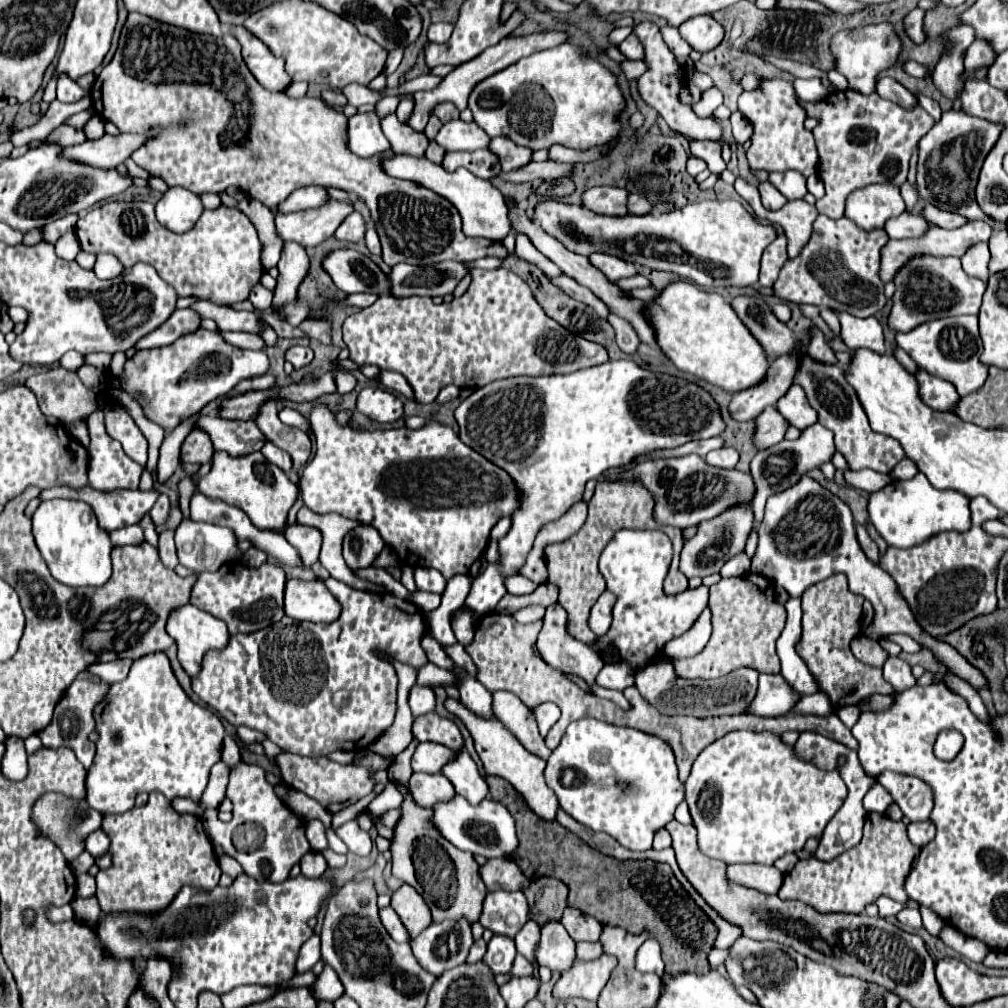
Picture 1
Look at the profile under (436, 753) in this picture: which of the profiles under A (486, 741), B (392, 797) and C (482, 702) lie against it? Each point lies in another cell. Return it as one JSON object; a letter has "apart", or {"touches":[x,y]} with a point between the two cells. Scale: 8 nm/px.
{"A":"apart","B":"apart","C":"apart"}

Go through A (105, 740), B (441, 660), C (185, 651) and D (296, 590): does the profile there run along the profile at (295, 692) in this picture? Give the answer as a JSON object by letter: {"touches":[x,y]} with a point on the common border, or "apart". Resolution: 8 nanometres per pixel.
{"A":{"touches":[214,711]},"B":{"touches":[424,649]},"C":{"touches":[210,651]},"D":{"touches":[320,622]}}

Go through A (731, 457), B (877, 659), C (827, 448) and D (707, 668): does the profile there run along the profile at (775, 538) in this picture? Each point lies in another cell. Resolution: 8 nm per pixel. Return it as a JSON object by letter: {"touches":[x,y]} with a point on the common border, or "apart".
{"A":"apart","B":{"touches":[870,637]},"C":{"touches":[778,493]},"D":{"touches":[764,577]}}

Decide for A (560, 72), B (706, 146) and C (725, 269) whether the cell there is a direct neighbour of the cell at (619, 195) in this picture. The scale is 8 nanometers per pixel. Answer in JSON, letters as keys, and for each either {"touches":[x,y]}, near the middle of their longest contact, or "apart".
{"A":"apart","B":"apart","C":{"touches":[600,213]}}

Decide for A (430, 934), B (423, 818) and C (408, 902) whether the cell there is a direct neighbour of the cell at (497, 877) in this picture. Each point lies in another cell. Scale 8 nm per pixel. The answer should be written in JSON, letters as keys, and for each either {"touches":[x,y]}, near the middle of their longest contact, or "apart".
{"A":"apart","B":{"touches":[482,879]},"C":"apart"}

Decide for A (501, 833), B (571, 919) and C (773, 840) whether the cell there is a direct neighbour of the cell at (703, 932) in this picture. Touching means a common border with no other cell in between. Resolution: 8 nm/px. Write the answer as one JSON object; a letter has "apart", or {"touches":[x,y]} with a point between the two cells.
{"A":{"touches":[513,819]},"B":{"touches":[586,913]},"C":"apart"}

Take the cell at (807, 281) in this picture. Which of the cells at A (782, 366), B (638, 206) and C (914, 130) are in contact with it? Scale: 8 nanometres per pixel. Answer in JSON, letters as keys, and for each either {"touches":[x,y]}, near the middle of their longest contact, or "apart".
{"A":"apart","B":"apart","C":{"touches":[831,217]}}

